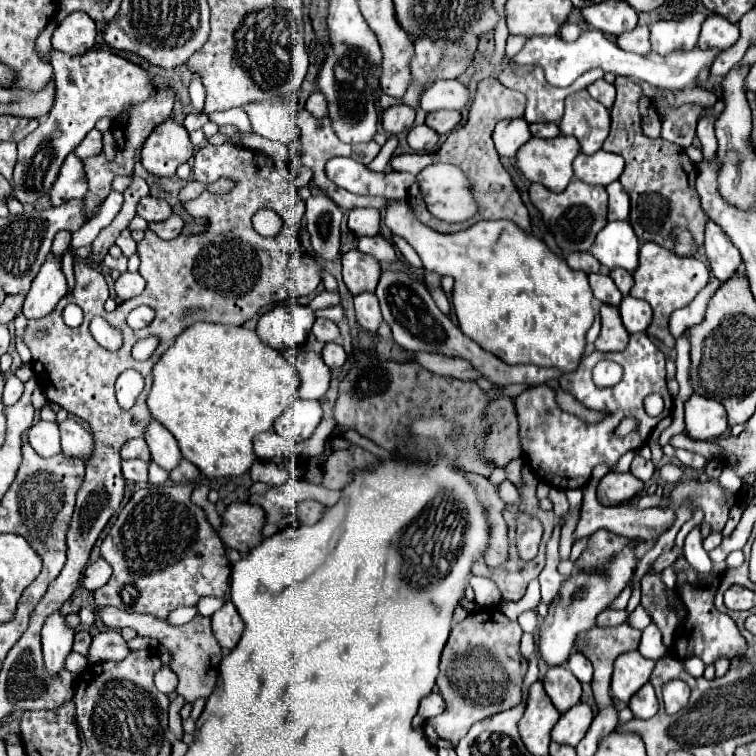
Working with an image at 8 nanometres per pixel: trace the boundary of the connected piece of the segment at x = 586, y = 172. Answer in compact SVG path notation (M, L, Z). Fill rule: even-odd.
M598 150L592 156L578 154L574 160L574 176L586 184L608 186L618 180L624 170L624 160L618 154Z

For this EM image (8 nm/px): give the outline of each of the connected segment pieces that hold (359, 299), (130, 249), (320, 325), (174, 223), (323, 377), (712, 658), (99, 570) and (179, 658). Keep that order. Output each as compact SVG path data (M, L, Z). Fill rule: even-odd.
M364 292L364 294L354 296L354 306L356 306L358 324L368 332L376 332L378 326L382 324L382 312L380 312L376 294Z
M124 230L124 232L118 236L116 244L120 246L122 254L124 254L124 256L128 256L128 258L136 252L136 242L134 242L134 238L130 236L130 230Z
M316 318L314 322L314 328L312 328L314 336L320 340L320 342L338 342L340 340L340 332L338 332L338 326L330 320L324 320L324 318Z
M172 214L168 220L162 220L162 222L152 222L148 228L162 240L172 240L176 238L180 232L182 232L182 218L178 214Z
M298 352L294 368L302 376L300 398L302 400L320 400L330 386L330 368L322 362L316 352Z
M734 532L730 538L724 538L722 544L718 548L714 548L712 552L708 552L714 568L712 572L702 578L696 574L694 568L690 568L690 564L686 562L684 556L680 556L672 568L676 572L676 594L680 596L680 600L684 602L686 610L688 610L688 616L686 620L680 624L680 632L678 632L678 640L680 640L680 648L684 648L684 652L678 652L678 656L684 660L684 658L690 658L690 656L698 656L704 664L714 664L718 658L722 656L728 656L728 658L734 658L740 654L740 650L746 646L744 638L740 636L734 620L724 614L724 612L718 612L716 606L714 606L714 596L716 596L716 590L728 570L728 566L724 566L724 560L726 556L736 550L736 548L742 548L742 534Z
M100 558L100 560L92 562L92 564L88 564L88 568L86 568L86 572L84 572L82 584L84 584L84 588L86 588L88 592L94 592L94 590L102 588L102 586L110 580L110 576L112 576L110 564L106 564L106 562Z
M98 608L98 616L108 628L124 628L130 626L134 628L140 636L150 636L156 638L162 646L166 646L172 652L172 664L170 670L178 676L178 688L176 692L184 696L186 702L194 702L198 698L208 698L216 686L218 680L218 666L222 662L222 648L218 646L212 628L210 628L210 618L206 616L194 616L188 624L184 626L170 626L166 620L148 616L148 614L128 614L118 608Z

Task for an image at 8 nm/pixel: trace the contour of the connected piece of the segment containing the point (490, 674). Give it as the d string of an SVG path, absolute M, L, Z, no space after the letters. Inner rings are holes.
M498 606L470 612L470 616L466 616L462 622L454 624L450 638L446 642L446 648L442 652L440 674L436 680L436 686L446 700L446 710L440 716L426 720L424 724L424 734L432 746L436 744L436 746L446 746L446 748L456 748L458 740L466 736L466 732L470 730L474 722L520 704L520 684L528 670L528 662L520 654L520 638L522 638L520 624L508 620L500 612Z

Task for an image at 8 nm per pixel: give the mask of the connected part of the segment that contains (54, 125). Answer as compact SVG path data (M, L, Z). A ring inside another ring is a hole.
M54 50L52 68L54 68L54 82L56 82L56 104L50 110L50 114L40 118L38 128L18 142L18 162L14 168L12 190L14 190L14 198L18 198L24 206L32 206L34 202L38 202L38 198L42 198L42 194L50 192L54 180L58 178L64 158L86 138L86 134L94 128L96 120L104 116L116 118L122 110L128 110L132 104L142 102L154 92L154 82L148 78L146 70L128 62L126 58L112 54L110 50L96 50L96 52L92 50L86 52L84 56L68 56Z

